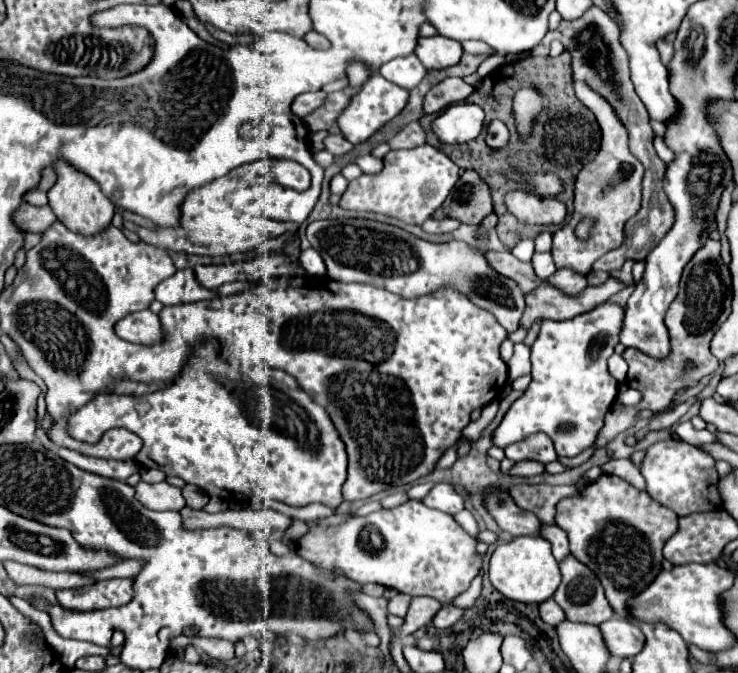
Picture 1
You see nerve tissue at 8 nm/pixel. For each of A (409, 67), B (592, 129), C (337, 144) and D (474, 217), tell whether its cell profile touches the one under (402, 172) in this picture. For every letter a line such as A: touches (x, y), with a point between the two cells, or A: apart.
A: apart
B: touches (448, 157)
C: apart
D: touches (450, 191)

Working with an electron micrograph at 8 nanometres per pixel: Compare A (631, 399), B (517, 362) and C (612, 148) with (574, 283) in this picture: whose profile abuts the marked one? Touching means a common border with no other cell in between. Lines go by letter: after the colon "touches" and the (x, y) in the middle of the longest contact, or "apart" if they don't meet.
A: apart
B: apart
C: touches (569, 269)

